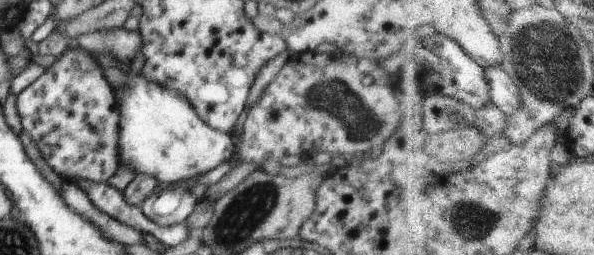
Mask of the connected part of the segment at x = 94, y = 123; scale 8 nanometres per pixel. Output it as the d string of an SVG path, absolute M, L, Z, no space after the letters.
M69 45L58 60L52 63L31 85L16 95L17 109L22 129L35 141L45 163L67 181L87 179L93 183L109 181L120 165L118 139L120 111L115 89L107 82L98 61L83 48L72 49Z

